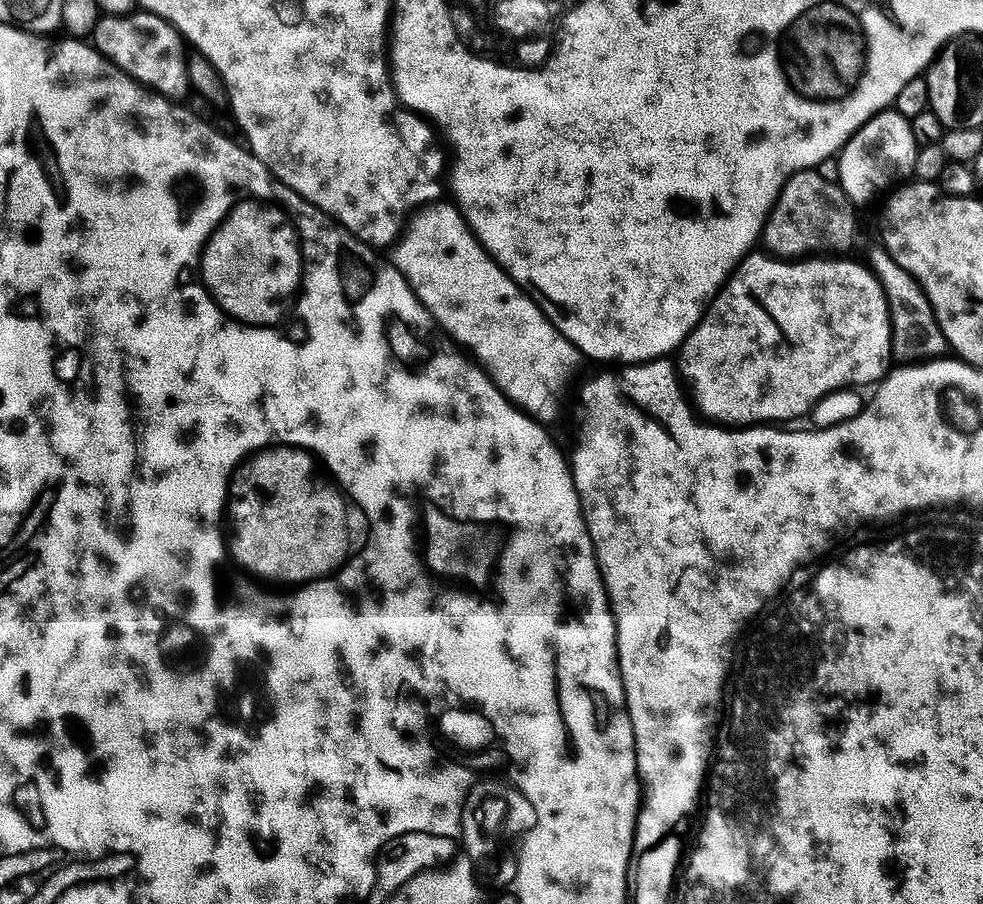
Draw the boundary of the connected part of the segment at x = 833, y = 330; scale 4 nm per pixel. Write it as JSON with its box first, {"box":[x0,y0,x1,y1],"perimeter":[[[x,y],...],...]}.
{"box":[674,250,893,426],"perimeter":[[[753,250],[740,261],[739,266],[732,271],[728,281],[720,287],[708,305],[704,317],[694,326],[692,333],[680,343],[674,356],[683,387],[695,411],[701,417],[720,426],[768,426],[773,422],[784,422],[780,420],[796,420],[799,416],[806,415],[827,392],[836,392],[839,388],[850,387],[851,384],[872,386],[885,375],[893,355],[891,322],[883,288],[867,263],[859,264],[856,260],[844,259],[848,258],[800,258],[795,262],[789,262],[787,259],[777,258],[760,250]]]}

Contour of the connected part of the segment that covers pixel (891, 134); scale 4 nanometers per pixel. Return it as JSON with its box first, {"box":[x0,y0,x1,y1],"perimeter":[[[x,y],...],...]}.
{"box":[838,110,917,205],"perimeter":[[[885,110],[872,116],[838,153],[840,188],[853,205],[870,203],[879,192],[887,193],[893,186],[912,176],[917,147],[911,120],[894,110]]]}

